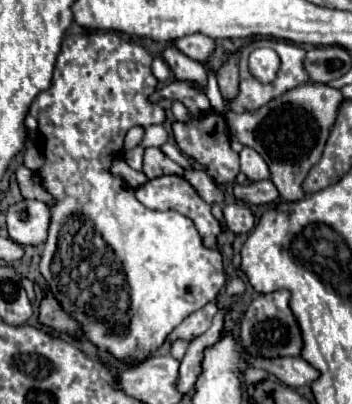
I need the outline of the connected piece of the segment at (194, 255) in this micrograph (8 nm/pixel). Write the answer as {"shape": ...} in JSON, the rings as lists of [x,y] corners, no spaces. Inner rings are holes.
{"shape":[[[90,32],[90,34],[68,34],[62,42],[62,52],[56,60],[56,68],[54,68],[54,76],[52,76],[52,86],[44,92],[38,94],[38,98],[34,100],[30,114],[38,118],[40,124],[40,132],[46,138],[44,144],[44,156],[46,156],[46,164],[44,168],[40,168],[36,174],[42,178],[46,190],[56,198],[56,206],[52,206],[52,224],[50,224],[50,232],[48,232],[48,240],[44,242],[44,252],[40,258],[40,272],[46,278],[46,284],[50,288],[50,292],[54,294],[54,298],[58,300],[58,304],[62,306],[62,310],[74,318],[84,334],[84,338],[88,342],[92,342],[98,350],[106,350],[112,358],[126,362],[130,366],[136,366],[140,362],[144,362],[146,358],[150,358],[168,338],[168,334],[192,312],[200,310],[202,306],[206,306],[208,302],[212,302],[216,298],[216,294],[222,290],[222,286],[226,284],[224,278],[224,266],[222,266],[222,256],[218,250],[210,250],[202,244],[202,238],[198,236],[192,220],[188,220],[186,216],[168,210],[168,212],[154,212],[150,208],[146,208],[144,204],[140,204],[134,198],[134,190],[122,188],[122,178],[112,176],[108,172],[108,166],[114,160],[112,150],[122,150],[126,132],[132,126],[152,126],[152,124],[160,124],[166,120],[166,112],[160,106],[152,106],[148,102],[148,96],[156,90],[158,80],[154,78],[152,70],[152,56],[138,44],[126,42],[122,38],[118,38],[114,32]]]}

